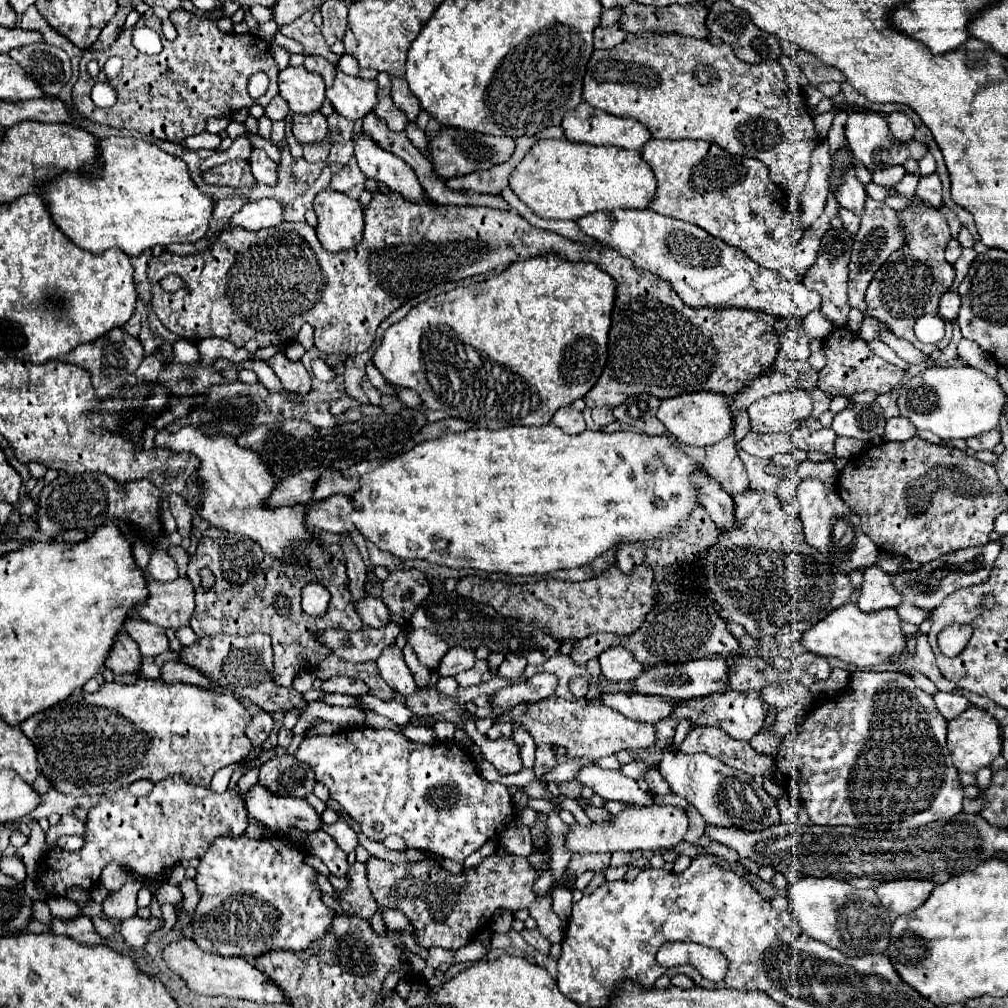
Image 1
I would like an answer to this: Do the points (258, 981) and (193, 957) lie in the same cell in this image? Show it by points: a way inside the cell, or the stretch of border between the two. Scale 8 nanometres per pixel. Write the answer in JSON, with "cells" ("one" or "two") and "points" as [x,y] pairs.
{"cells":"one","points":[[226,985]]}

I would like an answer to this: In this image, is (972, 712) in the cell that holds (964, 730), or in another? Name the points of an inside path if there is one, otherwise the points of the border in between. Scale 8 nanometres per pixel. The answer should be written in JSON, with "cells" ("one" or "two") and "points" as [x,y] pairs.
{"cells":"one","points":[[977,720]]}

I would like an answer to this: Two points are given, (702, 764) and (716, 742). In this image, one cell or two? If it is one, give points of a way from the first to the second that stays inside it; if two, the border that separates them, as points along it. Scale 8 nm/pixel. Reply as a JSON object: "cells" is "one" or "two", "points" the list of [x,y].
{"cells":"two","points":[[678,749],[683,753],[706,753],[719,761],[723,761],[729,767],[749,773],[749,775],[763,777]]}

